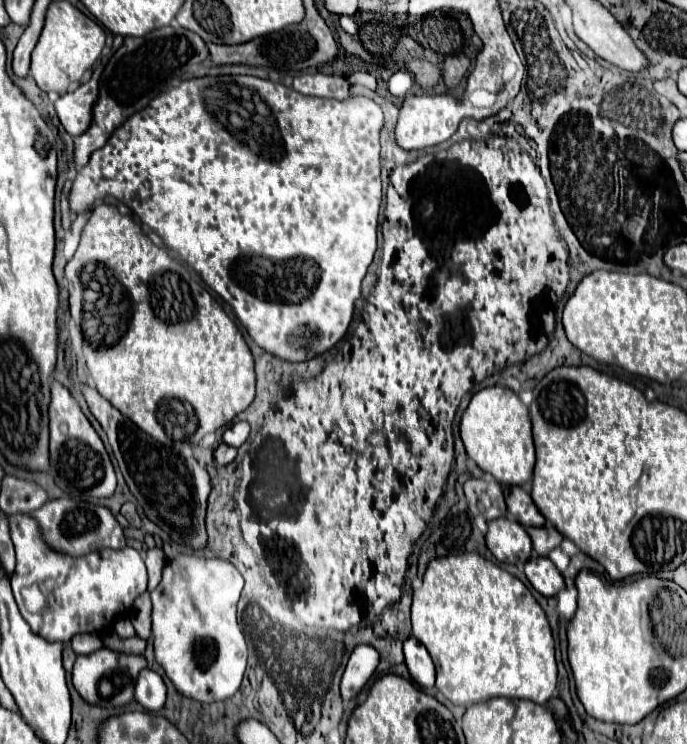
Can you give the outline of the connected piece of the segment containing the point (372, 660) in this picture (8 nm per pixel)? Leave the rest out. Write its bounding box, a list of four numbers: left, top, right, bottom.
[340,645,380,699]

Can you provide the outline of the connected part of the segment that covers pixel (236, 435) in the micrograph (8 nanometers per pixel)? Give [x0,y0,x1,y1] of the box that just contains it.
[222,421,250,447]

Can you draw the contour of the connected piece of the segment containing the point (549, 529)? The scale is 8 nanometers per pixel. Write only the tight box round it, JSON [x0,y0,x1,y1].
[528,523,562,555]

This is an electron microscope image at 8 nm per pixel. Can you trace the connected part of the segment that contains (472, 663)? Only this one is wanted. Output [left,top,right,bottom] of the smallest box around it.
[412,553,558,707]

